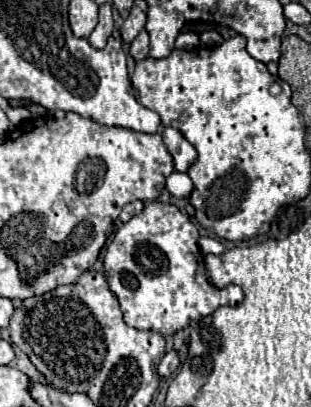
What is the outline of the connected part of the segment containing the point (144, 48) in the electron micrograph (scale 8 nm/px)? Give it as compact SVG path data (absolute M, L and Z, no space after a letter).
M145 29L135 37L135 41L131 43L131 51L129 53L131 53L131 57L135 61L141 61L141 59L149 57L149 33Z

